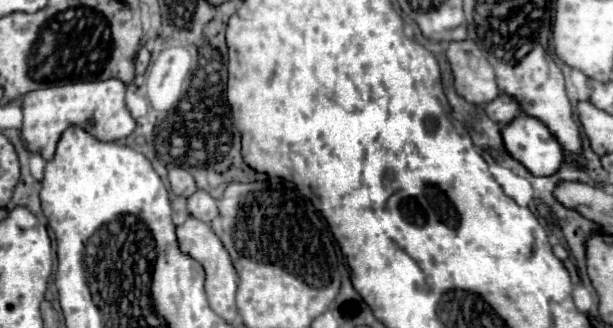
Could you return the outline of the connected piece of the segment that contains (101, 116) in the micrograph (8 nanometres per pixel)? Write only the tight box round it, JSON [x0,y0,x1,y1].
[22,78,136,160]

